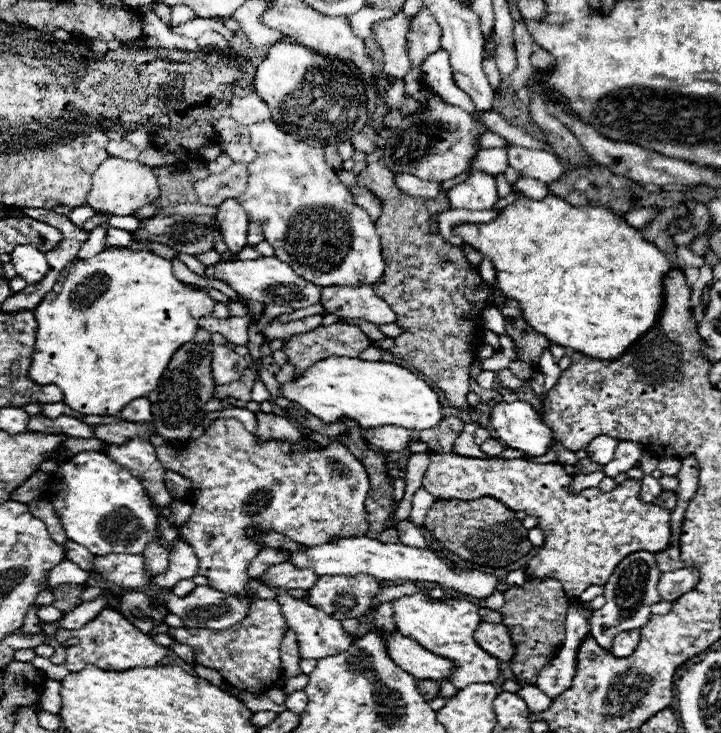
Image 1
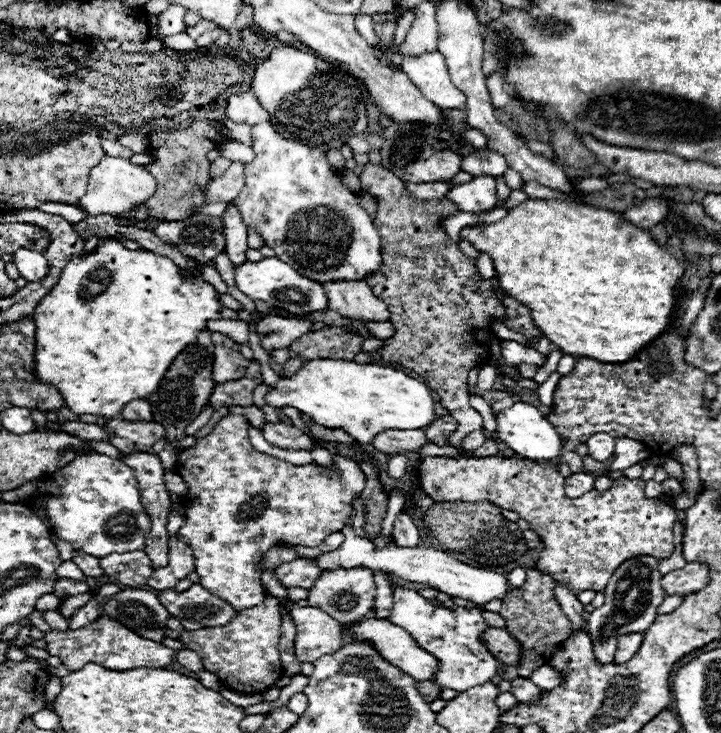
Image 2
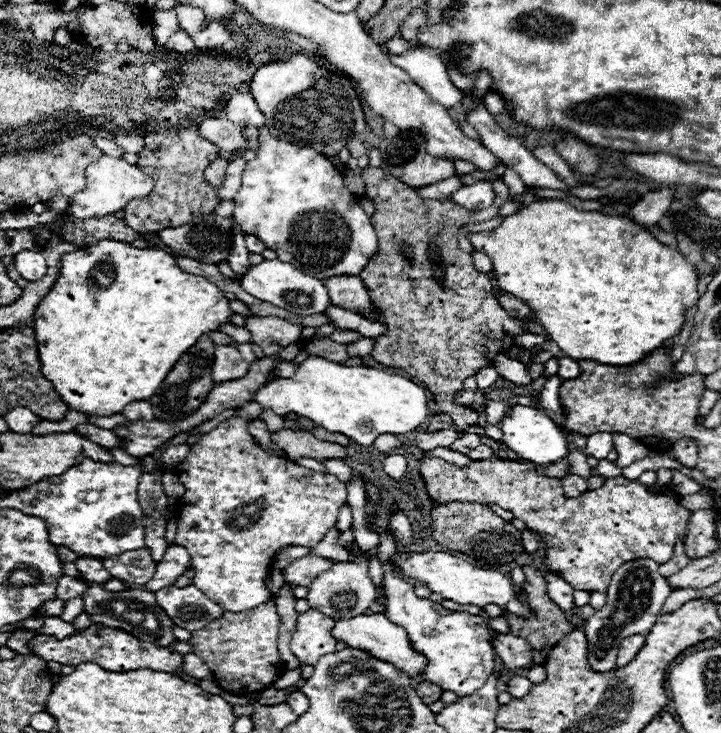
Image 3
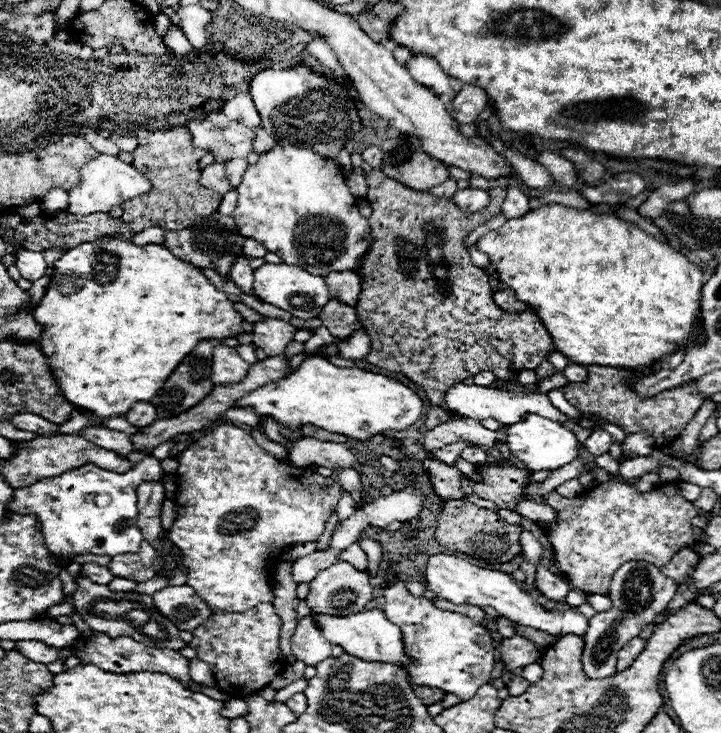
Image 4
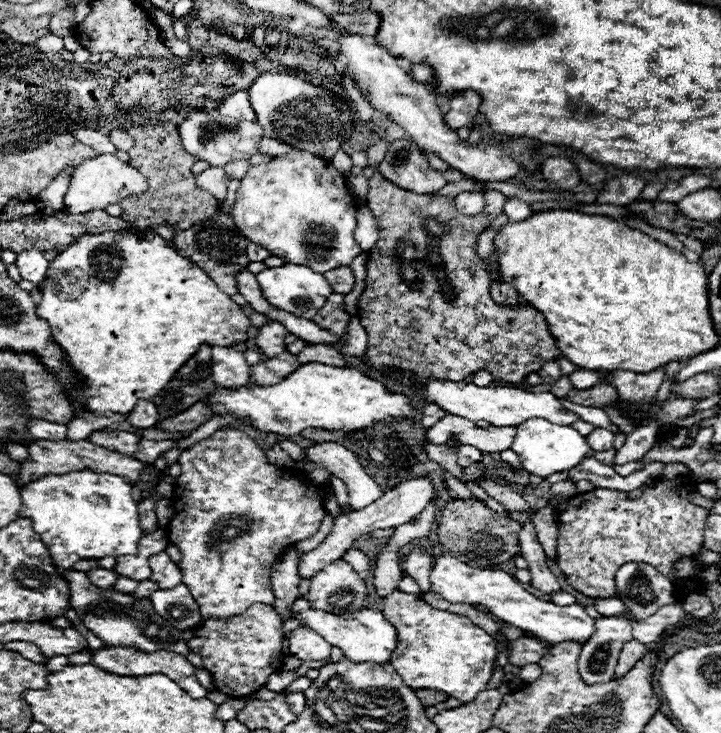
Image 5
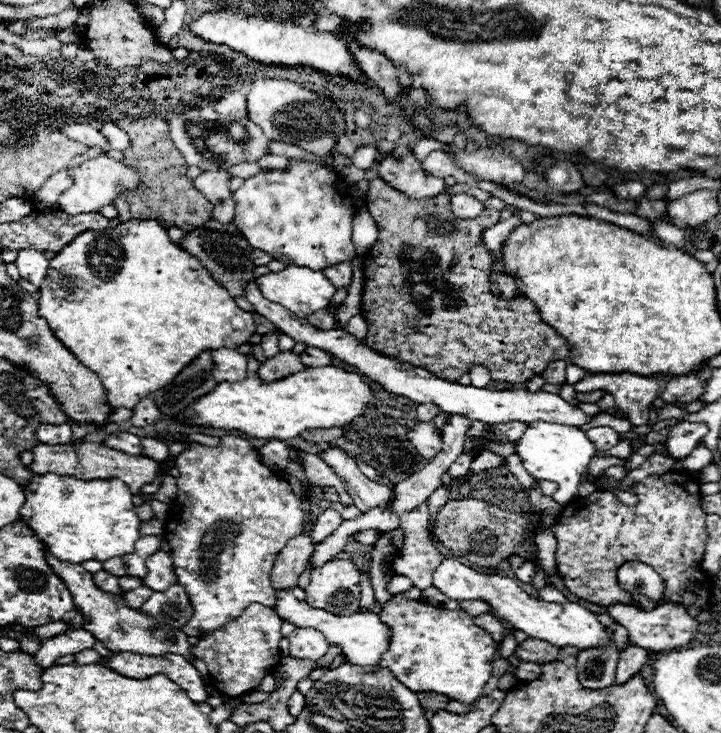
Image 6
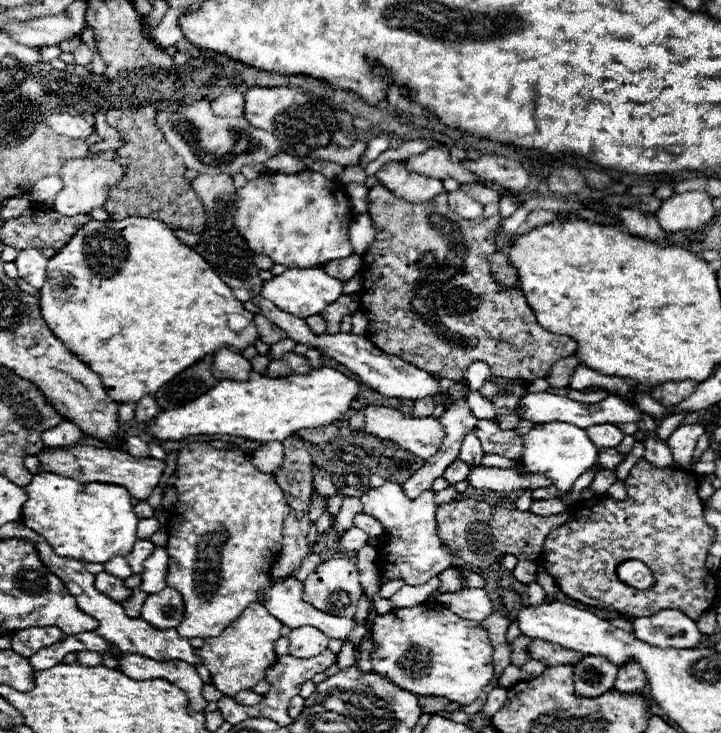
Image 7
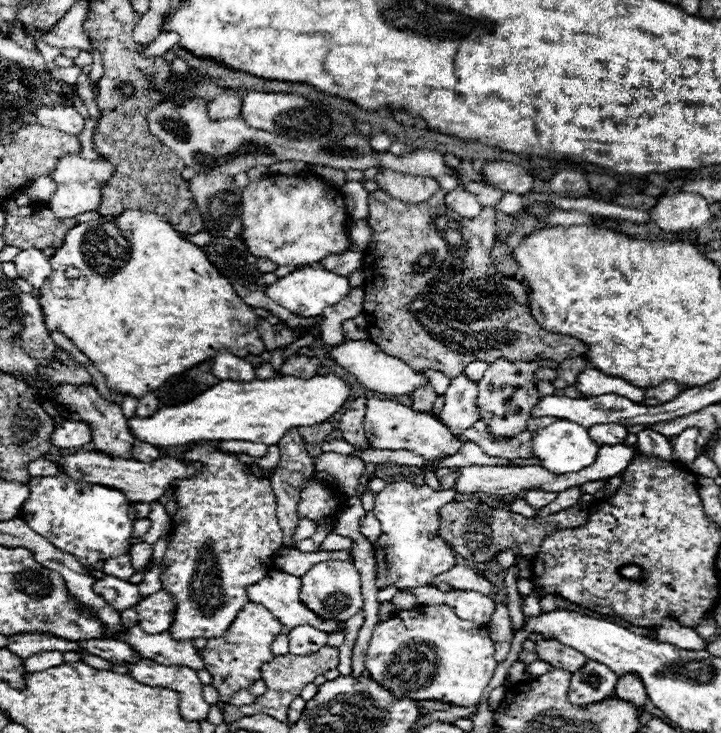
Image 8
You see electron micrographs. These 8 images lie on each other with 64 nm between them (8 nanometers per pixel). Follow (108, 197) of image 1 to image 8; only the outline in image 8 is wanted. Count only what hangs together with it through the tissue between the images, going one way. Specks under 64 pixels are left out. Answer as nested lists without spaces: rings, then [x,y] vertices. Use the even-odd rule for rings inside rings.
[[[64,154],[50,178],[56,182],[56,192],[46,202],[48,208],[52,208],[56,218],[74,218],[84,212],[92,212],[100,206],[102,186],[112,178],[114,168],[106,160],[86,160],[78,154]]]

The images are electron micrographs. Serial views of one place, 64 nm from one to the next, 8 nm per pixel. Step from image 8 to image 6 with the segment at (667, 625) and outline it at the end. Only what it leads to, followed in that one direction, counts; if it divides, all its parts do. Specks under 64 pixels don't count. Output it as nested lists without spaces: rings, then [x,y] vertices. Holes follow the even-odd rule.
[[[622,604],[610,606],[606,610],[614,620],[618,620],[622,626],[628,628],[630,638],[636,644],[642,644],[648,650],[674,650],[674,648],[688,646],[694,640],[696,632],[698,632],[698,622],[684,608],[674,606],[674,604],[660,606],[660,608],[652,610],[652,612],[638,612],[636,608],[622,606]]]

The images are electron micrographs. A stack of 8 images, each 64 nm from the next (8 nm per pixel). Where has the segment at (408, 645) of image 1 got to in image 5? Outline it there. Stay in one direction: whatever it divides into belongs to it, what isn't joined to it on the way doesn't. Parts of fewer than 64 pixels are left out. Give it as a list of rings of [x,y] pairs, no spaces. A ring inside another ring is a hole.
[[[300,596],[294,604],[292,604],[292,616],[300,620],[302,626],[312,628],[316,632],[320,632],[320,636],[326,638],[328,644],[338,646],[344,656],[352,662],[374,662],[374,664],[386,664],[390,654],[396,648],[396,630],[392,628],[392,624],[388,620],[384,620],[382,612],[378,610],[360,610],[354,614],[328,614],[324,610],[314,610],[304,596]]]

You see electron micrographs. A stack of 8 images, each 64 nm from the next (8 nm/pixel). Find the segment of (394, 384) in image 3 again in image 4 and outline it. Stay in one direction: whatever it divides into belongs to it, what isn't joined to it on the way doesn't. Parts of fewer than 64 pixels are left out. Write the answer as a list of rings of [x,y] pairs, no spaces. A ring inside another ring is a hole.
[[[306,358],[292,374],[271,386],[262,386],[244,398],[238,398],[234,408],[252,408],[260,422],[272,416],[280,426],[298,430],[304,424],[318,426],[328,432],[366,440],[382,430],[404,430],[422,416],[422,398],[408,386],[394,382],[382,374],[372,374],[360,368],[338,368],[322,358]]]

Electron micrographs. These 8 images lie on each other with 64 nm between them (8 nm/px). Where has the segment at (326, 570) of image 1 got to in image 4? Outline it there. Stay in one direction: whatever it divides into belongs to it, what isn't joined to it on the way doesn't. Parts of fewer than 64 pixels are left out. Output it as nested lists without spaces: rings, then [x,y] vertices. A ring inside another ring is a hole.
[[[343,489],[342,496],[338,502],[336,510],[340,521],[348,518],[355,511],[355,503],[348,491]],[[434,554],[428,558],[426,568],[424,568],[424,578],[428,580],[428,588],[438,594],[440,598],[452,602],[452,604],[472,604],[472,606],[490,606],[498,612],[500,618],[506,618],[514,624],[520,626],[530,626],[536,630],[542,630],[546,634],[552,634],[556,638],[562,638],[566,634],[580,634],[584,636],[588,630],[588,618],[580,614],[578,610],[556,610],[556,608],[546,608],[538,604],[528,592],[524,592],[516,580],[500,570],[486,570],[472,566],[456,556],[450,554]]]

